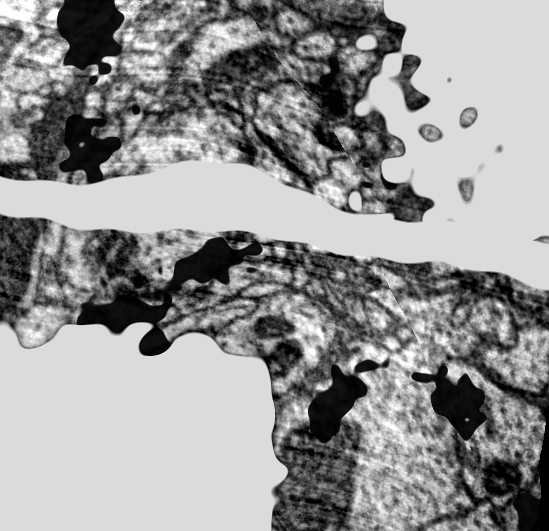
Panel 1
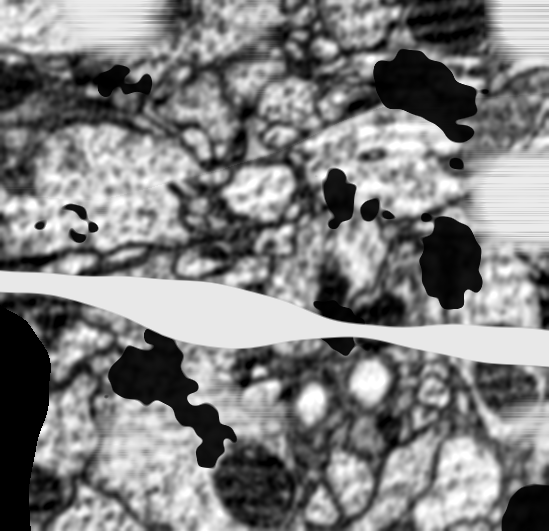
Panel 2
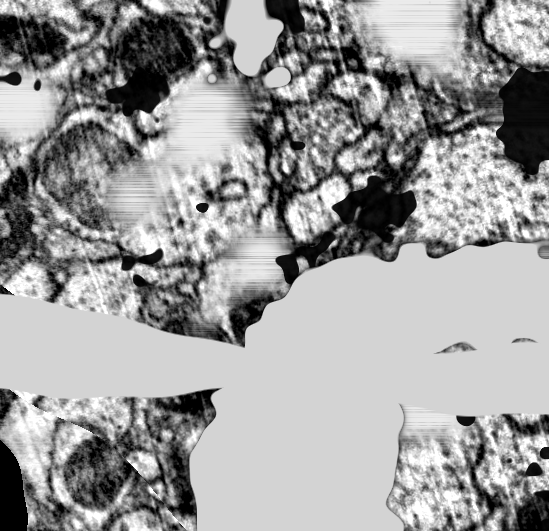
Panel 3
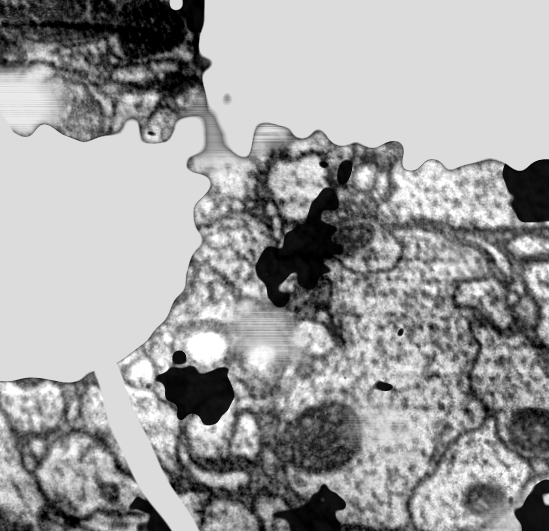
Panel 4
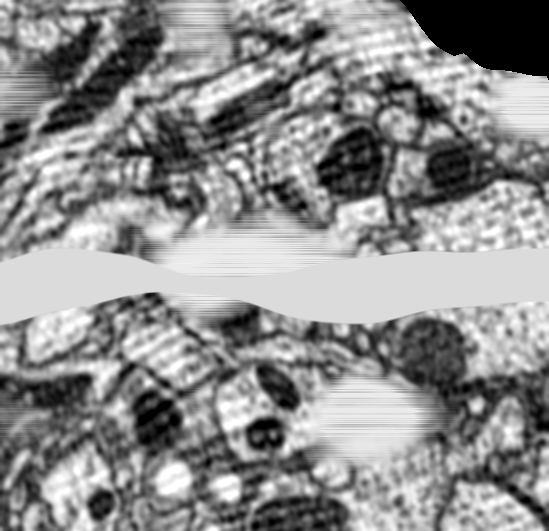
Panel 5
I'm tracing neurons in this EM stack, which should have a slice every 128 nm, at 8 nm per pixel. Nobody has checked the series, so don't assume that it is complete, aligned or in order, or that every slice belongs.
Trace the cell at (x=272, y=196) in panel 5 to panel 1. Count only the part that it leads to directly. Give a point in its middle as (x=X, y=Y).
(x=250, y=131)

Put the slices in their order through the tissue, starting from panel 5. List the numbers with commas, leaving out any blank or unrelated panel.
5, 1, 3, 2, 4

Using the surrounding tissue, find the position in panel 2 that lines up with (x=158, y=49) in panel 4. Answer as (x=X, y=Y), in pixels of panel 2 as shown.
(x=443, y=37)

